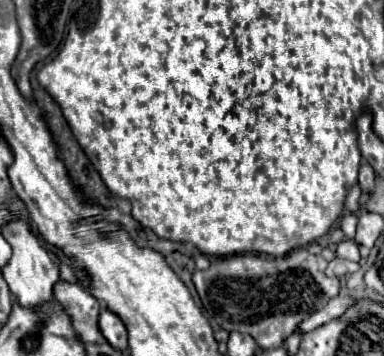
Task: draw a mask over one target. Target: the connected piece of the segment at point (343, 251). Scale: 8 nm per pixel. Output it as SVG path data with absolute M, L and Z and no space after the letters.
M350 239L340 241L338 247L336 247L336 255L342 257L342 259L348 259L348 261L360 261L358 243L356 243L356 241L350 241Z

